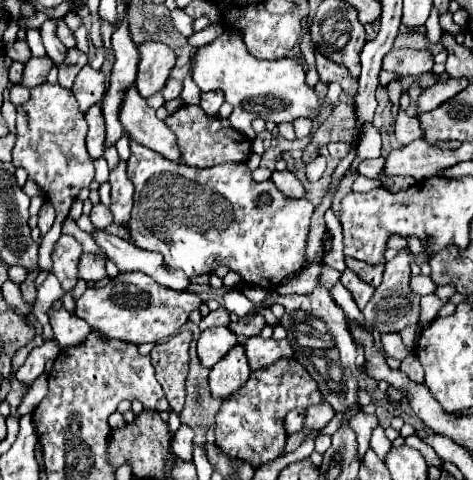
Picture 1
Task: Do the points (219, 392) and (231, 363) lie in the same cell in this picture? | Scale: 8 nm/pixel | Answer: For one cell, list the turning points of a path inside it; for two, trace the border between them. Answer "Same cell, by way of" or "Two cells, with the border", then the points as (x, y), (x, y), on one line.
Same cell, by way of (223, 378)

